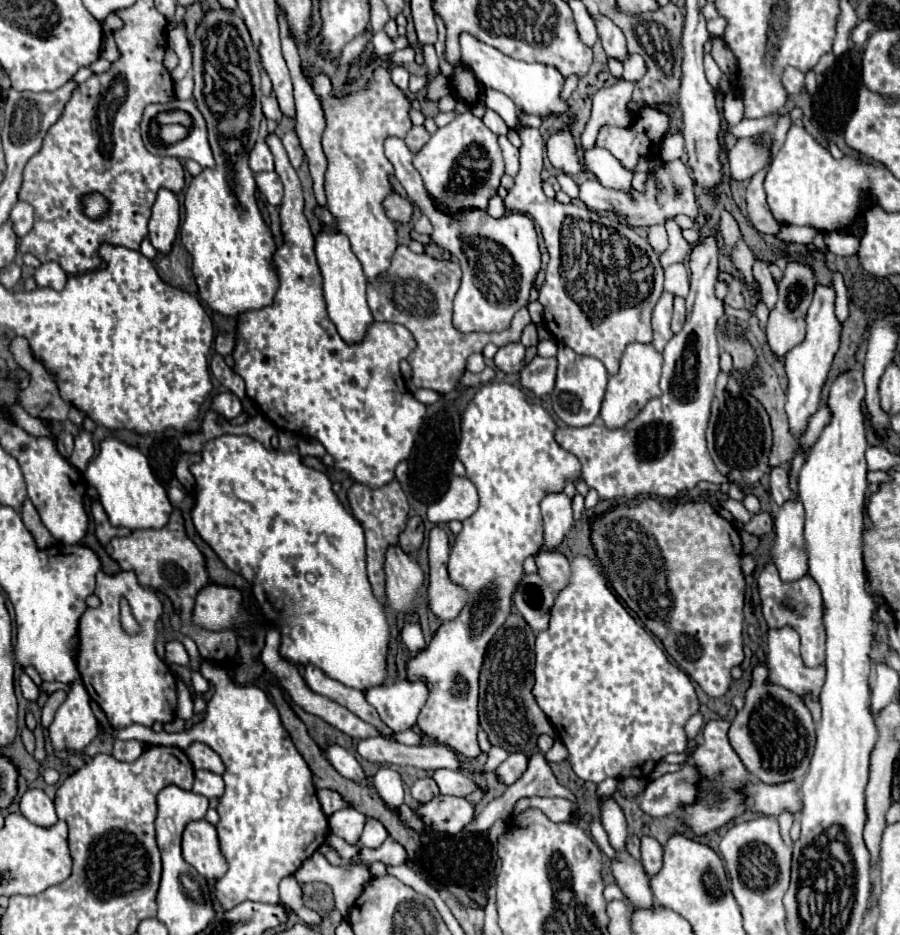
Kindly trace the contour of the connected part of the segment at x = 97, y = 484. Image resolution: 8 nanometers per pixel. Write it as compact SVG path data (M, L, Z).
M106 438L100 444L98 458L88 464L84 478L98 490L98 498L112 526L124 526L130 530L162 528L172 514L172 504L166 496L166 490L154 478L146 456L124 442Z

